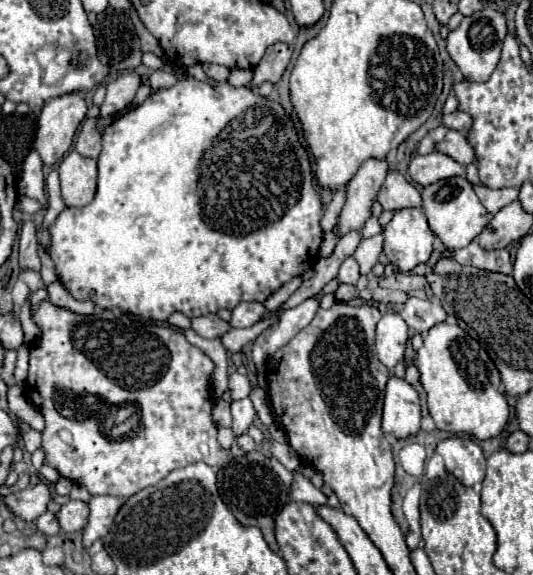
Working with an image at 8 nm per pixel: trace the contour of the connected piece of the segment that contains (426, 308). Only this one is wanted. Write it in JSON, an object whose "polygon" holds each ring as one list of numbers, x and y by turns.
{"polygon":[[410,298,404,304,400,316,416,332,428,332,432,326,446,320,446,312,440,304,430,300,420,300,420,298]]}

